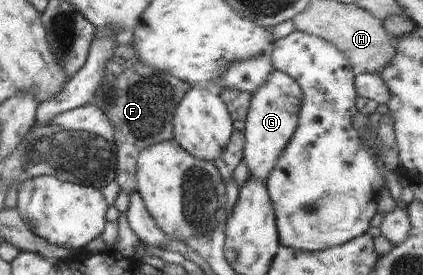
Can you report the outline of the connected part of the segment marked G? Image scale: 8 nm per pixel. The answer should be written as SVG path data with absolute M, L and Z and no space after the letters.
M274 70L270 79L251 95L251 102L246 116L246 127L244 130L244 153L242 158L248 165L249 175L258 181L266 181L270 171L274 169L278 157L282 155L284 147L298 125L298 113L302 101L302 89L293 77L287 73Z

